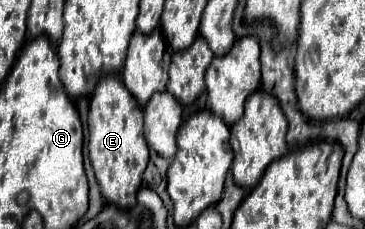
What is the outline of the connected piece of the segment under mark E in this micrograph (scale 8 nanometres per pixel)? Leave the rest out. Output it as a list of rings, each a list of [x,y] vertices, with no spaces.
[[[117,75],[105,77],[97,85],[97,93],[89,105],[89,157],[107,203],[119,209],[137,205],[137,191],[143,181],[143,171],[149,161],[149,147],[143,137],[143,111],[135,105],[131,93]]]

